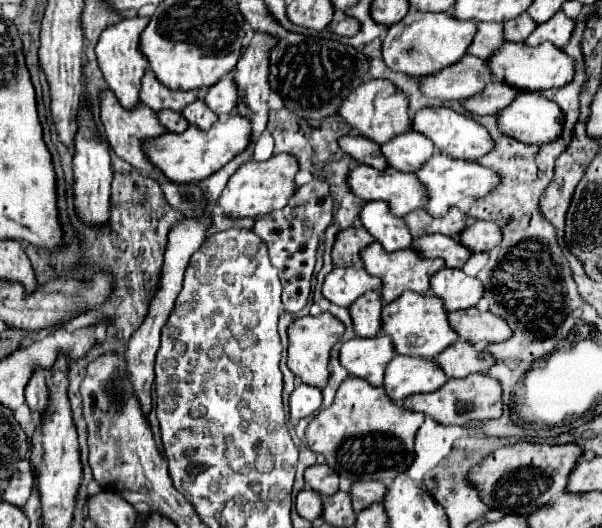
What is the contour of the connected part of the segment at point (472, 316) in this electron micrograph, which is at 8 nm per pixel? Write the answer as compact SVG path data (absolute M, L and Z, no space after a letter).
M474 307L464 311L448 313L448 323L458 333L458 337L466 339L472 345L488 345L506 341L512 331L504 319L496 317L494 313L478 311Z

